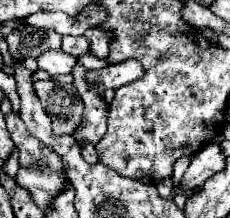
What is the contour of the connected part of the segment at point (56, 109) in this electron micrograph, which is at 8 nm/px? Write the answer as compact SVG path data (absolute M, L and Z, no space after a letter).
M36 81L34 83L36 95L42 101L44 111L52 117L54 133L60 135L74 135L82 123L84 103L74 85L64 85L58 81Z

